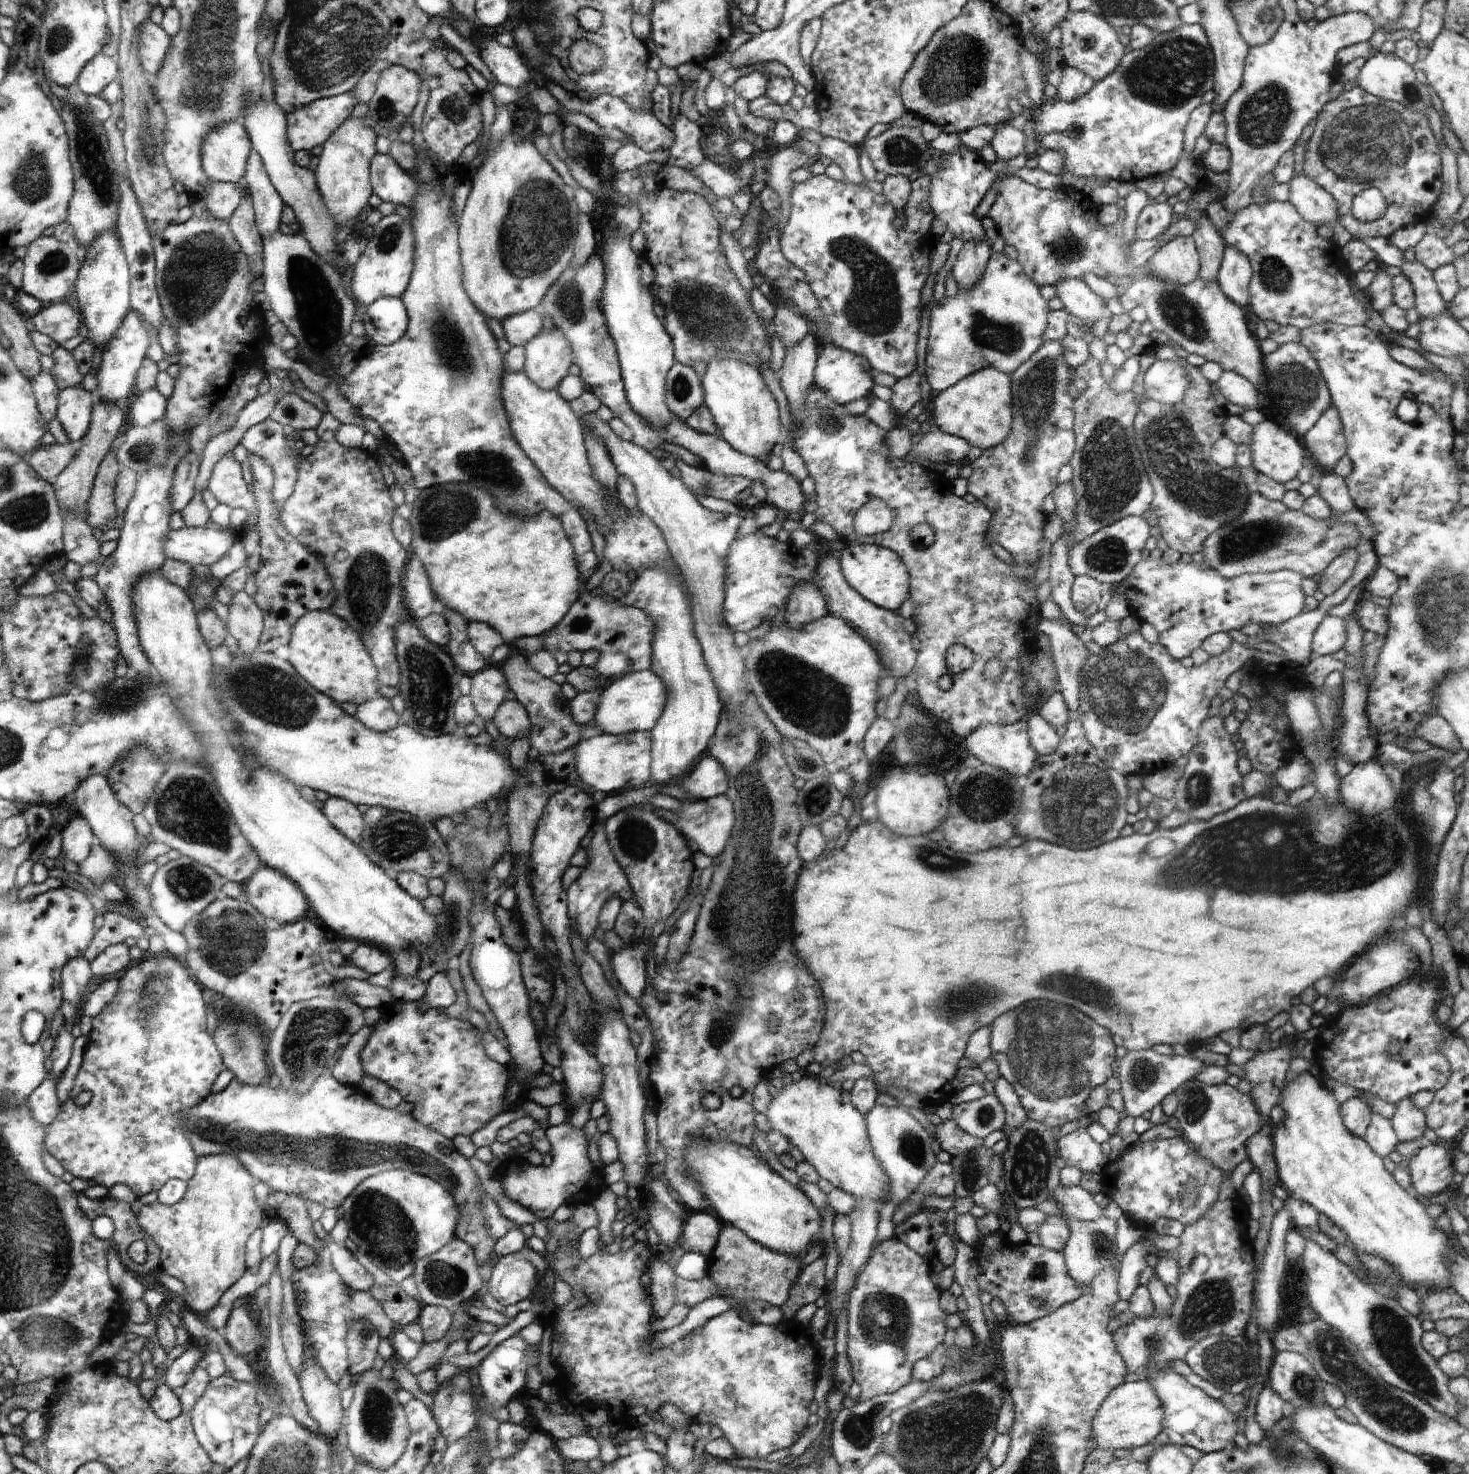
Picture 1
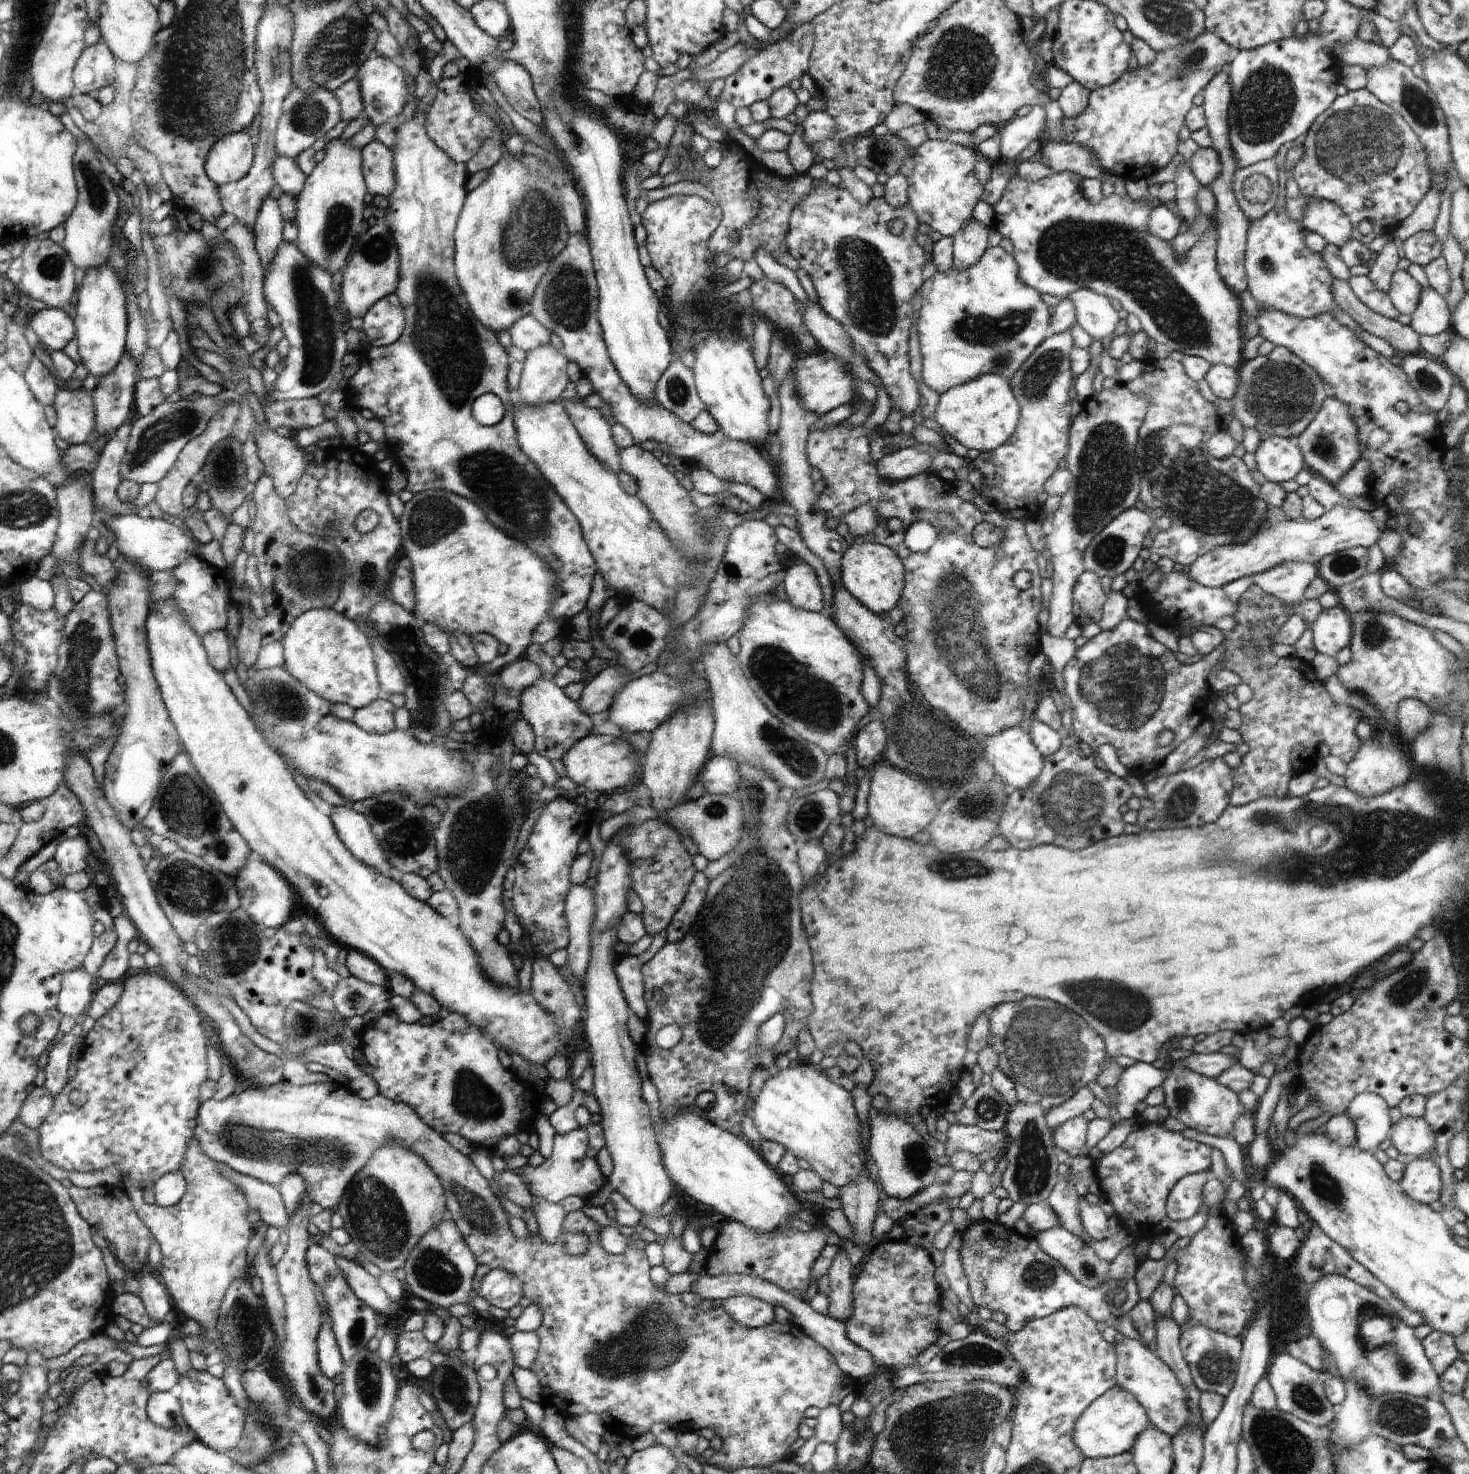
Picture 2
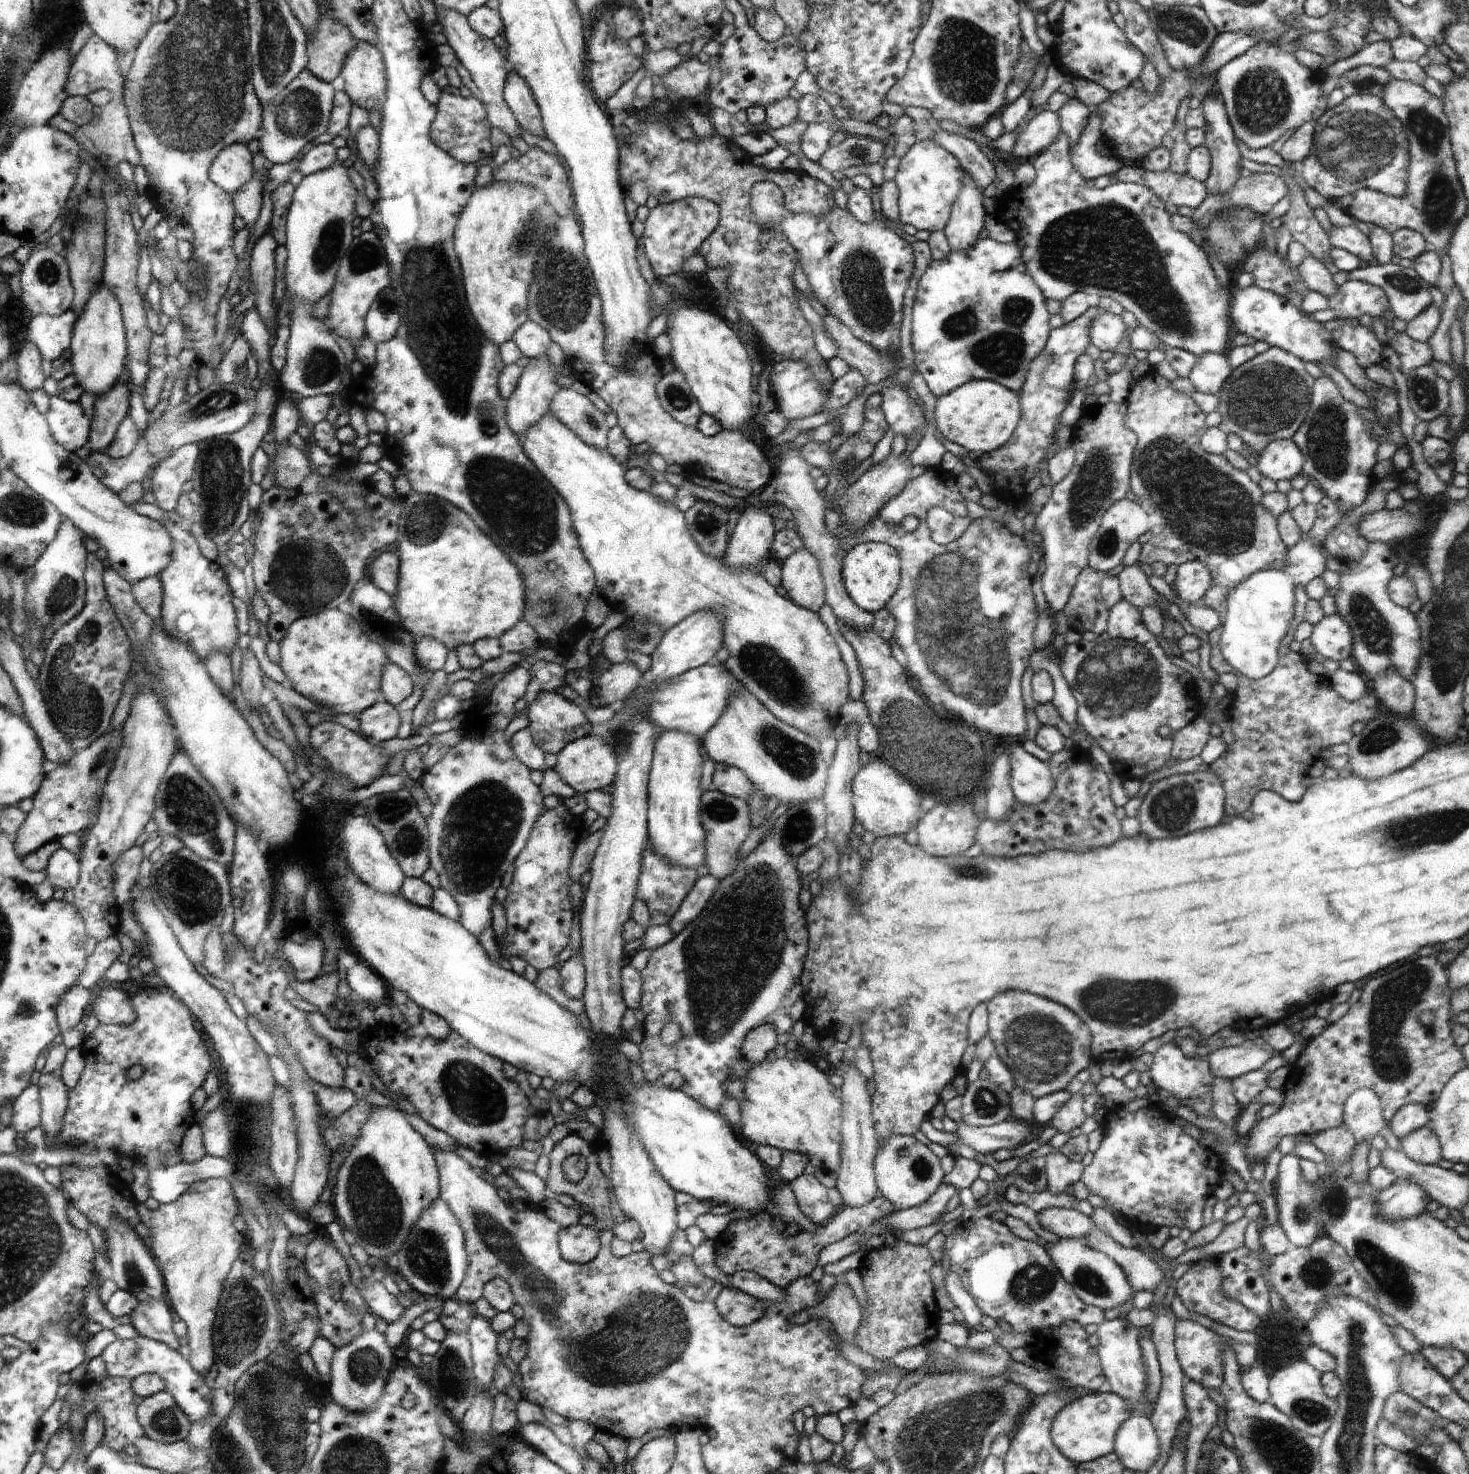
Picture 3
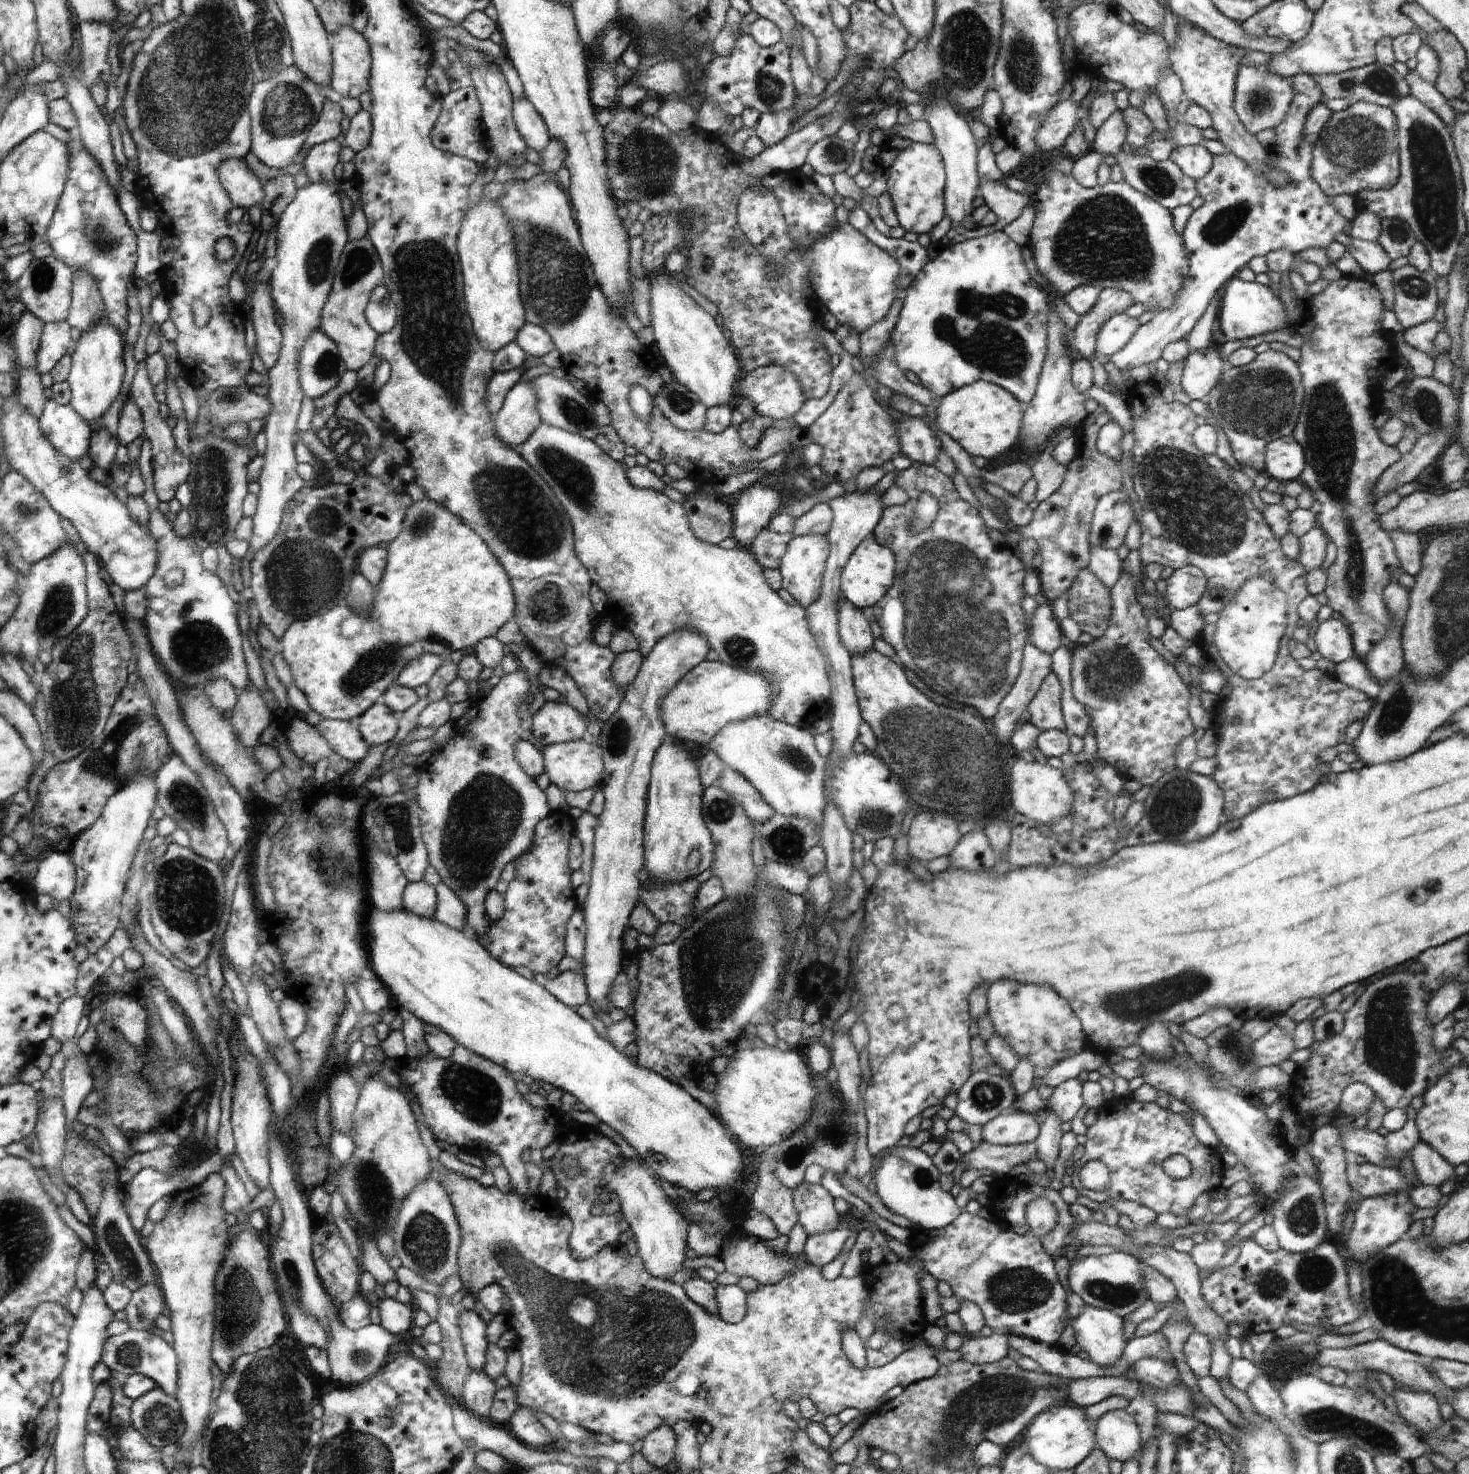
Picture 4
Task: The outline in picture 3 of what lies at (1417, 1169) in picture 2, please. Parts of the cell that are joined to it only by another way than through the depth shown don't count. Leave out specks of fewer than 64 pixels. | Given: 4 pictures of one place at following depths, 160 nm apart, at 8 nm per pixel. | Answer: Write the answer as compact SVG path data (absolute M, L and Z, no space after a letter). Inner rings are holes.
M1397 1178L1378 1193L1381 1215L1387 1219L1403 1219L1427 1212L1426 1206L1431 1200L1427 1190L1406 1179Z

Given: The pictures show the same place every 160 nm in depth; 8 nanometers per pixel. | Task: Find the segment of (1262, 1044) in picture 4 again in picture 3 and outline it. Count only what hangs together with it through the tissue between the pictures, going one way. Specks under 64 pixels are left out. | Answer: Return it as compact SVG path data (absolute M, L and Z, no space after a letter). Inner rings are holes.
M1222 1047L1208 1054L1208 1066L1214 1077L1231 1081L1250 1071L1257 1071L1272 1056L1264 1048Z

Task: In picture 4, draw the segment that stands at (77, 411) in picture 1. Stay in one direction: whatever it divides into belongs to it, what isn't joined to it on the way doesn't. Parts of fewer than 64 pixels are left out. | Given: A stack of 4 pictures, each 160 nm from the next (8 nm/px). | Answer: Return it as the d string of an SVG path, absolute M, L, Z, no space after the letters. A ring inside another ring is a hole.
M48 399L39 416L39 422L42 434L45 434L55 450L71 458L72 461L80 460L84 452L89 450L90 426L70 403L63 405L54 399Z

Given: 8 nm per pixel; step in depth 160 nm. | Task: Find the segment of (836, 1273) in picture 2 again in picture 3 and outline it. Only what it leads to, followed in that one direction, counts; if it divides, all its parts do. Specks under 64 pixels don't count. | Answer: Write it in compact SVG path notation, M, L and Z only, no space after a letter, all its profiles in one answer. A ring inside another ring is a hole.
M844 1274L836 1276L836 1284L826 1293L826 1296L808 1312L814 1319L814 1314L826 1314L833 1330L840 1341L853 1345L858 1327L862 1322L862 1311L852 1287L846 1283Z

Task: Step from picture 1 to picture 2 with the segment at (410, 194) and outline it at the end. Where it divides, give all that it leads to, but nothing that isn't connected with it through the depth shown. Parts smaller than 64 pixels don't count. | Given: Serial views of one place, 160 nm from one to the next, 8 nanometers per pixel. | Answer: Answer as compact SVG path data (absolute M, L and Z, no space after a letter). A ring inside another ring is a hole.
M376 138L362 150L364 175L370 194L387 197L396 184L392 150Z

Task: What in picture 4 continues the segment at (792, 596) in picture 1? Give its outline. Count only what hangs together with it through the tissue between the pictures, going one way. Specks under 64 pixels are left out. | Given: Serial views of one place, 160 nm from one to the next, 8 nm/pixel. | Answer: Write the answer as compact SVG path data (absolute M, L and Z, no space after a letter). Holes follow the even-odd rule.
M820 535L793 536L779 564L782 575L781 588L789 590L790 596L793 596L798 601L798 605L806 610L809 610L811 604L818 600L820 594L825 562L829 553L829 542L826 542L825 537Z

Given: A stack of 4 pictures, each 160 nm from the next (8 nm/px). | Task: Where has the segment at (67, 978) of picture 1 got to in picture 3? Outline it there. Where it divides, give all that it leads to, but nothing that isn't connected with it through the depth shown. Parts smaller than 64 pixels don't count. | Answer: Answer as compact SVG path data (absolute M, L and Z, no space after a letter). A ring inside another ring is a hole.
M79 983L70 986L70 990L66 990L66 998L62 998L62 1006L58 1006L59 1029L74 1028L82 1020L82 1015L89 1011L89 1003L89 989Z

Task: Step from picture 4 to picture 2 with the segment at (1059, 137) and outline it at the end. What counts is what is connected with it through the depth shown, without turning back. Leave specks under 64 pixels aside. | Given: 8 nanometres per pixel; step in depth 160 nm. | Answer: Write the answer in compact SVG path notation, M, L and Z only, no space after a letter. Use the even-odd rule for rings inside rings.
M1034 105L1026 116L1015 116L1000 127L1000 161L1018 158L1020 152L1033 140L1043 140L1046 113L1044 107Z

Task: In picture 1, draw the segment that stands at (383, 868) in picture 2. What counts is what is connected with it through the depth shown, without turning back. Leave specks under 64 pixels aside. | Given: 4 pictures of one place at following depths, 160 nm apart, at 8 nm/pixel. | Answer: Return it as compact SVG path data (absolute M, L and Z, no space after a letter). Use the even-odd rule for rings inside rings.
M328 797L321 809L324 811L326 818L343 835L346 835L346 838L361 846L361 836L365 822L363 814L358 811L355 804L340 797Z

